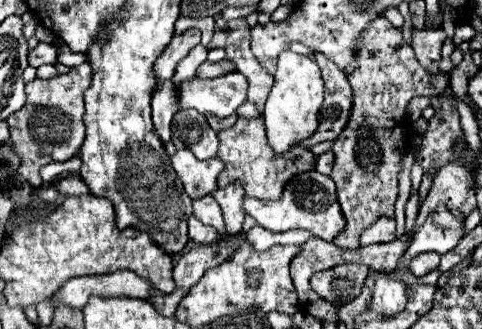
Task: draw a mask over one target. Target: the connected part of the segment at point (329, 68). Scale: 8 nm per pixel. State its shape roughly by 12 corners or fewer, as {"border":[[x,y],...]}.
{"border":[[316,53],[326,99],[318,131],[302,143],[336,139],[350,119],[350,83]]}

